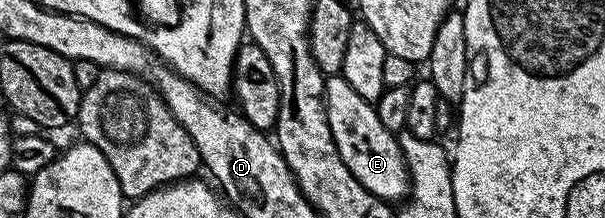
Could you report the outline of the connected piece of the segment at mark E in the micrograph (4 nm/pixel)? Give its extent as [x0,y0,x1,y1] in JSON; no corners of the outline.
[323,74,409,202]

